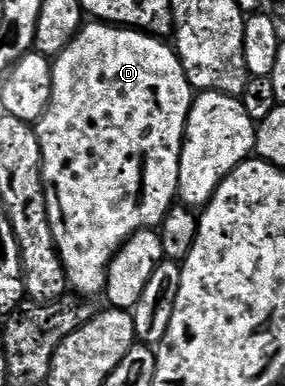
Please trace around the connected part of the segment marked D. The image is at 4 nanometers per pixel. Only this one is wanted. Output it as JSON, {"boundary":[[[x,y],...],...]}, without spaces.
{"boundary":[[[89,22],[77,33],[77,37],[52,61],[53,94],[45,115],[36,122],[37,137],[41,143],[41,177],[45,179],[51,193],[55,212],[61,215],[59,230],[55,231],[55,242],[65,267],[65,279],[74,293],[85,298],[97,298],[105,291],[109,267],[115,254],[137,232],[160,229],[169,211],[178,203],[179,158],[185,141],[185,127],[193,105],[195,90],[183,70],[183,62],[177,57],[176,47],[160,36],[150,36],[135,28],[122,28],[116,24]]]}

